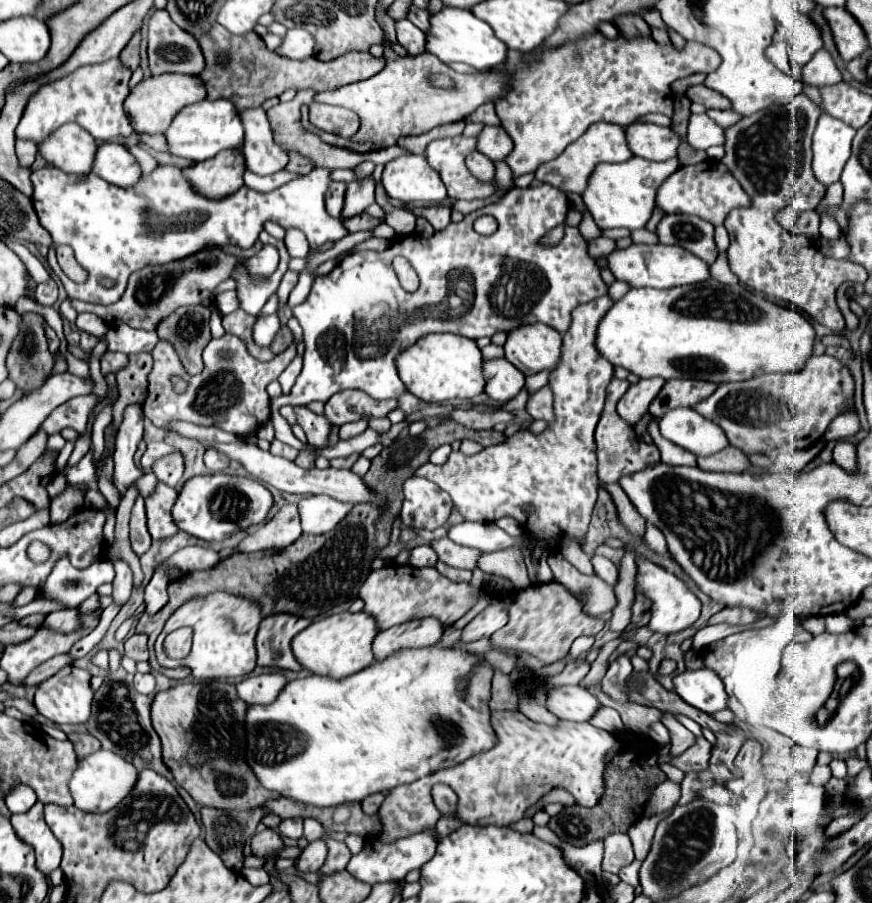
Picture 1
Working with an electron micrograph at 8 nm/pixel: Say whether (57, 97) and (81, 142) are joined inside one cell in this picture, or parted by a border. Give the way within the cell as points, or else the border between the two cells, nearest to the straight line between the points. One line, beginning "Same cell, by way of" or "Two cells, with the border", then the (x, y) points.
Two cells, with the border (38, 147), (45, 140), (48, 140), (51, 137), (51, 134), (55, 132), (55, 130), (62, 128), (65, 124), (68, 123), (80, 124), (99, 143)

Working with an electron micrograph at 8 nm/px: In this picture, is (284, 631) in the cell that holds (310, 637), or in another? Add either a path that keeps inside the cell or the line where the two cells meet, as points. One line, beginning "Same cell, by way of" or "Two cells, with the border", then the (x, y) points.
Two cells, with the border (305, 672), (303, 665), (293, 654), (291, 642), (299, 632), (310, 626), (312, 621)

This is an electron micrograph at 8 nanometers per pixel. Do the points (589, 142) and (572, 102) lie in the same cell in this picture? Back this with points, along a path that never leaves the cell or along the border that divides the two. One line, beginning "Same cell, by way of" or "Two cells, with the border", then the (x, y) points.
Two cells, with the border (535, 173), (541, 164), (560, 156), (571, 142), (575, 142), (575, 140), (583, 136), (593, 124), (608, 122), (625, 128)

